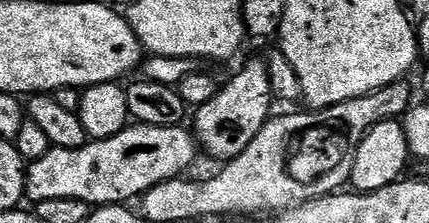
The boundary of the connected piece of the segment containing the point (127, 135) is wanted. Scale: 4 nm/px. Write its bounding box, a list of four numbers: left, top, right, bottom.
[26,123,196,205]

